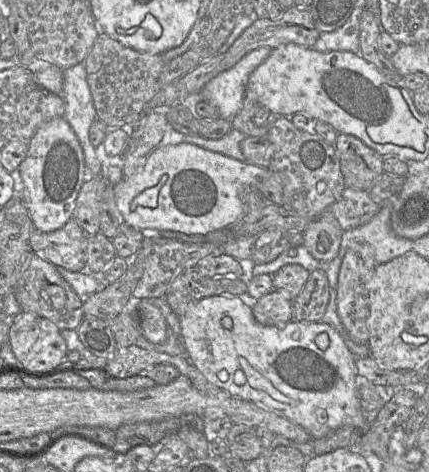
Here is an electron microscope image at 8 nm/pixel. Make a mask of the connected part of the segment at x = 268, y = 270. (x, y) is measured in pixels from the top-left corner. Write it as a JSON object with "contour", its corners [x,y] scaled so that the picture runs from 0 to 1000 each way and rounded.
{"contour":[[[702,519],[692,525],[667,528],[641,551],[627,557],[606,561],[594,559],[587,568],[585,583],[597,585],[606,581],[625,581],[634,585],[667,559],[697,559],[720,576],[727,576],[732,572],[758,574],[758,559],[765,557],[753,557],[732,549],[716,532],[711,521]]]}

